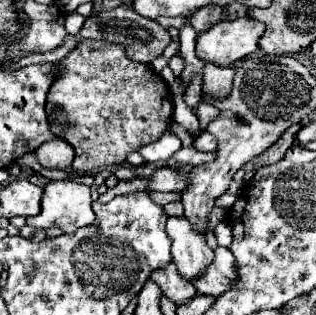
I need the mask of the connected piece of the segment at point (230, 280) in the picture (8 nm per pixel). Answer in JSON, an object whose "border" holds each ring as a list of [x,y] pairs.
{"border":[[[216,248],[214,250],[214,262],[206,270],[206,276],[198,278],[194,282],[198,294],[208,294],[208,296],[220,296],[226,290],[234,288],[238,280],[238,268],[234,264],[234,256],[228,248]]]}

